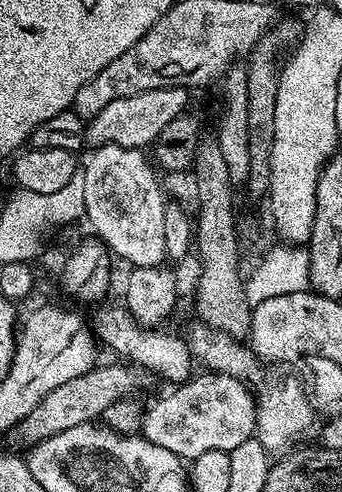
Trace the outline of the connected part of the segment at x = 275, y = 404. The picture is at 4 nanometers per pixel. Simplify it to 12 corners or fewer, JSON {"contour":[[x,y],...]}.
{"contour":[[193,324],[205,370],[243,381],[256,399],[256,440],[287,455],[317,410],[301,378],[266,368],[247,344]]}

